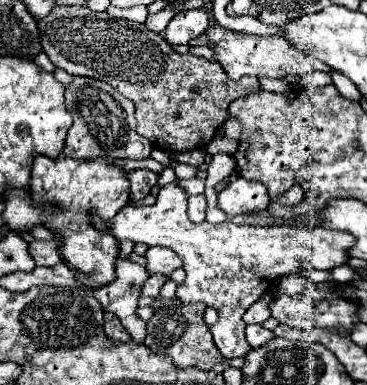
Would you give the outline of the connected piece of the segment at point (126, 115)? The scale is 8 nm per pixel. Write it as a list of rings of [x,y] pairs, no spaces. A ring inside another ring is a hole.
[[[73,77],[65,85],[67,111],[73,117],[73,125],[67,133],[65,157],[73,159],[95,159],[95,157],[113,157],[113,159],[147,159],[153,151],[153,145],[143,139],[135,129],[137,121],[133,115],[133,103],[115,91],[109,83],[87,77]]]

